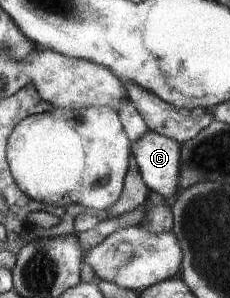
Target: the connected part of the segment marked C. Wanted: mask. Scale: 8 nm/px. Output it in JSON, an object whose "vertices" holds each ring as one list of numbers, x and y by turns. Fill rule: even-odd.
{"vertices":[[148,130,133,143,133,161,150,191,173,200,179,191,181,144]]}

